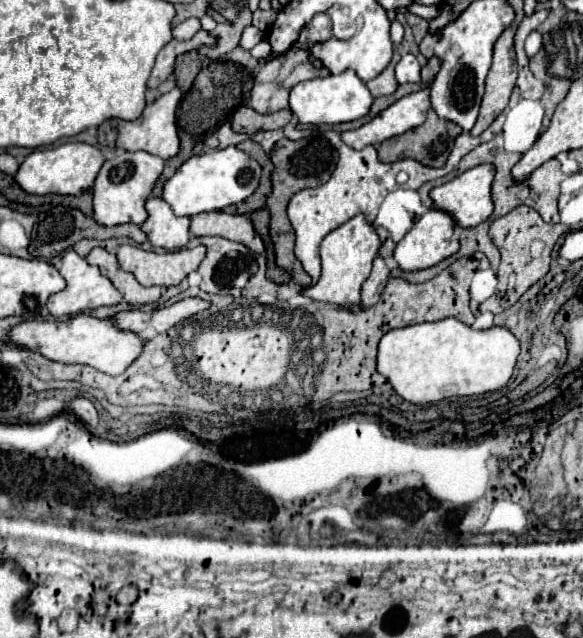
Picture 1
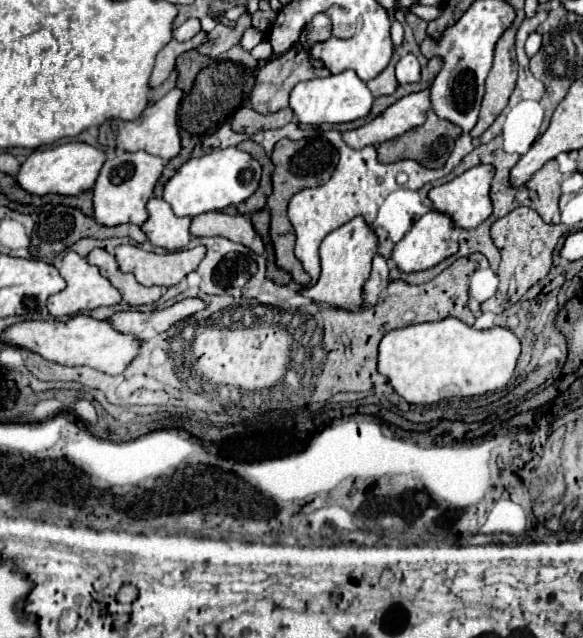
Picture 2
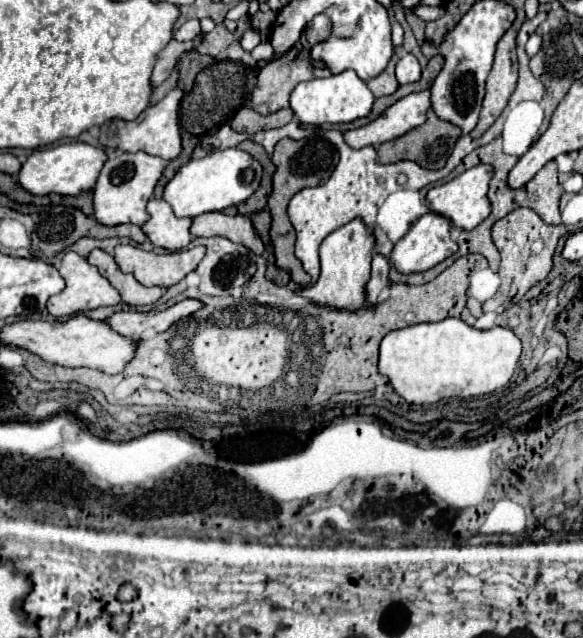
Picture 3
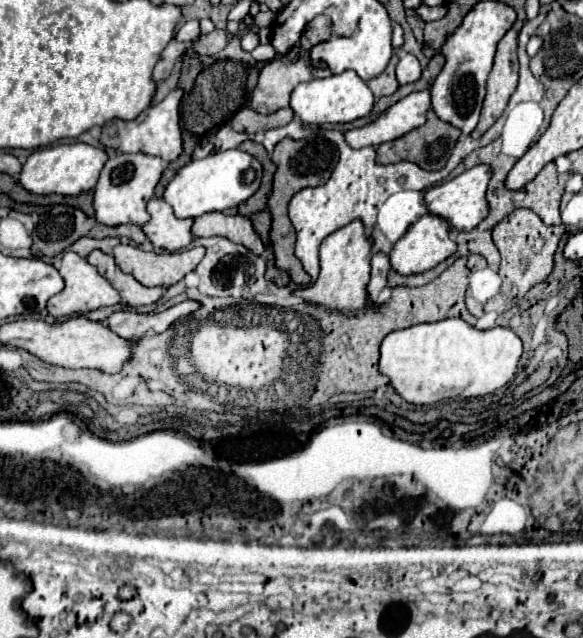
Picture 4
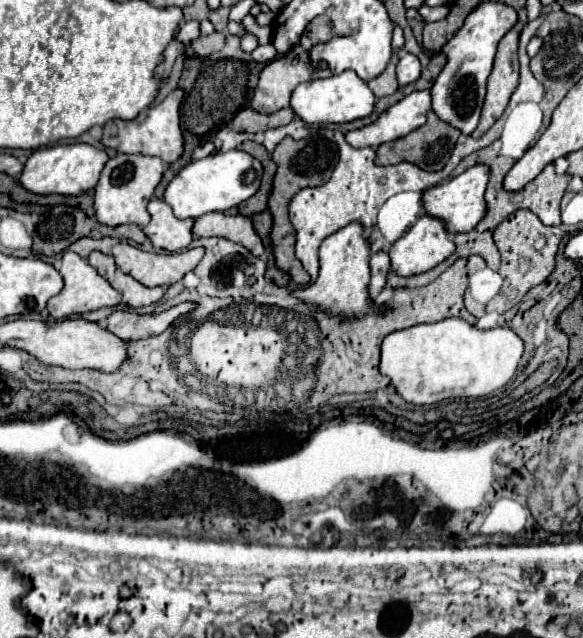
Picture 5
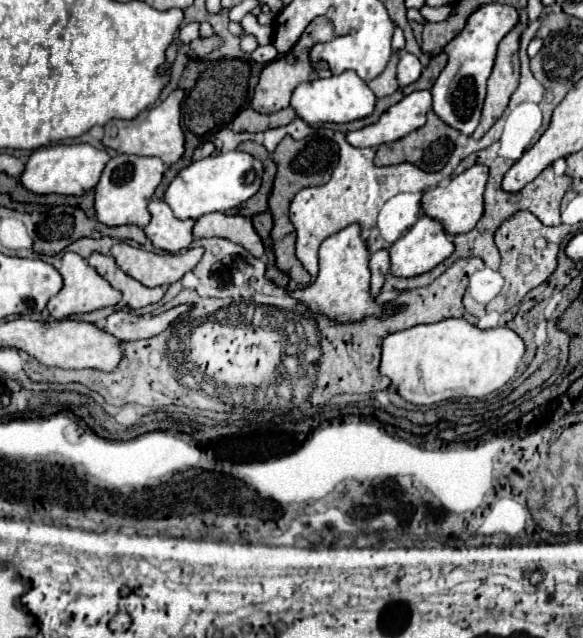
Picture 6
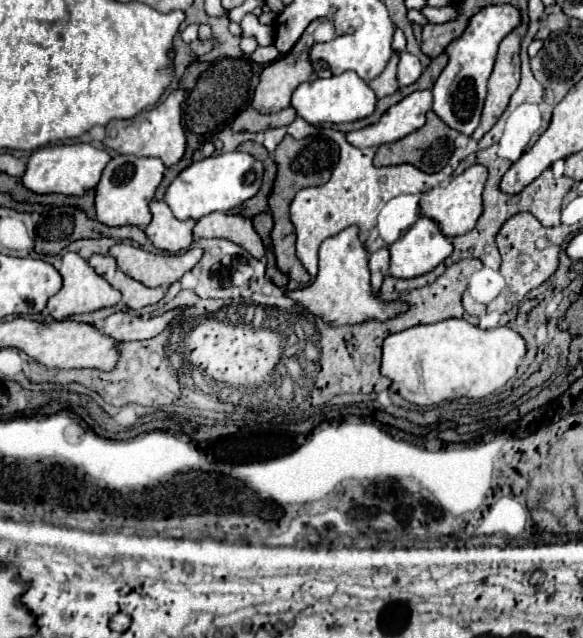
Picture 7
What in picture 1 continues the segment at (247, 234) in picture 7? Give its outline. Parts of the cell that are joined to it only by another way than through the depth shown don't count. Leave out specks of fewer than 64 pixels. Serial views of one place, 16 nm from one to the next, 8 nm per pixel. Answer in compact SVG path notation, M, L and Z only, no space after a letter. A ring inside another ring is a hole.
M204 212L204 214L192 218L190 234L192 236L222 236L232 242L240 242L240 244L248 246L256 254L264 252L262 238L256 234L250 218L240 216L240 214Z

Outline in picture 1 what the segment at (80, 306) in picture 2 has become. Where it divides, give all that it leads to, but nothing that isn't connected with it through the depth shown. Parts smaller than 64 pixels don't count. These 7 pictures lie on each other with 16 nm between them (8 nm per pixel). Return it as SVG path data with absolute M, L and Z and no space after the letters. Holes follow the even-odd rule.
M68 250L62 256L60 274L66 280L66 288L48 298L48 312L56 318L74 316L74 314L80 314L84 310L94 310L98 306L112 306L112 304L122 302L122 294L112 286L112 282L106 276L102 276L96 266L88 264L82 256L78 256L74 250Z

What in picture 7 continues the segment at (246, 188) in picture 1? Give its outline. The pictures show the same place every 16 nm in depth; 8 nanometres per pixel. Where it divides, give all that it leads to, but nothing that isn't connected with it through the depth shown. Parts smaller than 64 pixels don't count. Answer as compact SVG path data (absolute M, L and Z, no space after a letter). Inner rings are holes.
M234 150L220 156L210 156L200 162L194 162L184 172L180 172L178 178L170 184L164 202L170 206L178 220L200 220L212 212L228 212L256 196L262 186L262 174L262 162L252 158L250 154Z

